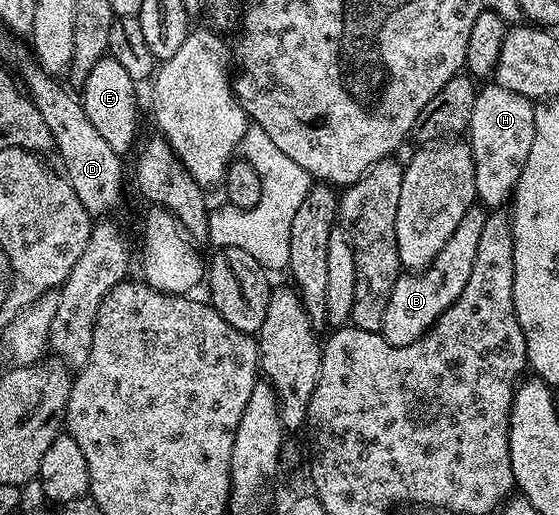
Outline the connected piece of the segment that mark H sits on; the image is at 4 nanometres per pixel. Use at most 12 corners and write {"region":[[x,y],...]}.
{"region":[[488,84],[466,144],[479,204],[509,204],[534,143],[534,105]]}

